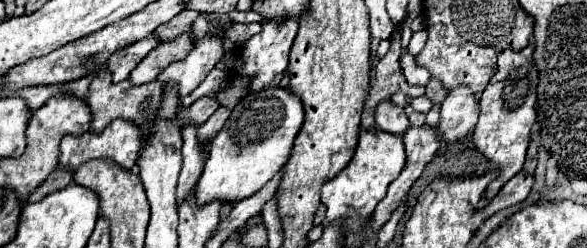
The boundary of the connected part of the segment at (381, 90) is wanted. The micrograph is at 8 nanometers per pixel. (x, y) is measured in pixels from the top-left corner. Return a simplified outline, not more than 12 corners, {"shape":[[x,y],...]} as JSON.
{"shape":[[397,25],[391,47],[375,67],[361,127],[375,127],[375,107],[395,91],[423,95],[425,87],[409,85],[399,67],[401,33]]}

